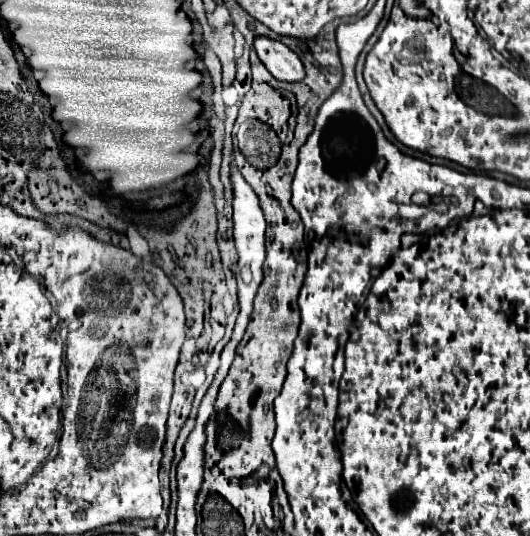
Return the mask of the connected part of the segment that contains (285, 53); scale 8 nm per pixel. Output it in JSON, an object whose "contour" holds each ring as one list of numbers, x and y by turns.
{"contour":[[258,35,254,37,254,49,266,69,280,81,302,81,304,65,300,57,282,41]]}

